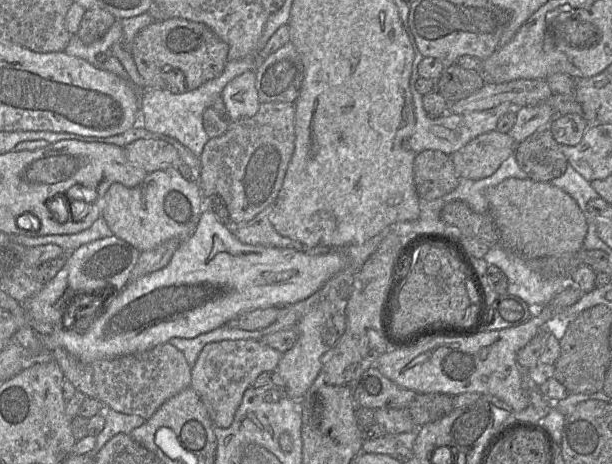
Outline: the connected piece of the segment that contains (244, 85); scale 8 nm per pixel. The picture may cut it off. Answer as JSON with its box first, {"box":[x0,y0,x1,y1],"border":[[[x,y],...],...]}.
{"box":[221,70,259,124],"border":[[[254,70],[247,71],[231,80],[222,90],[221,99],[227,111],[229,124],[249,119],[259,110]]]}

